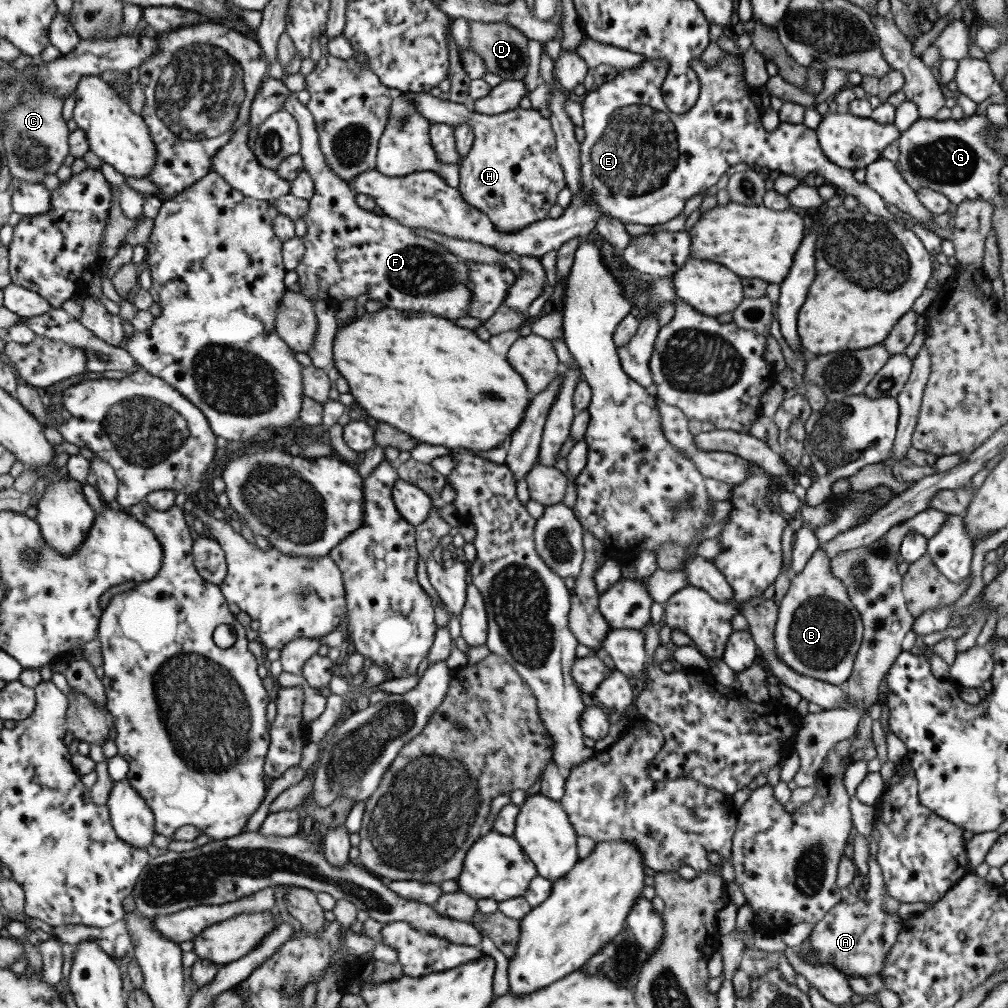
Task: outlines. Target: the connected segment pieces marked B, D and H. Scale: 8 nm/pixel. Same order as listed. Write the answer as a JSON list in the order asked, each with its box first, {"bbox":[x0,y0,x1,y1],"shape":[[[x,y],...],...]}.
[{"bbox":[772,547,863,687],"shape":[[[818,547],[804,569],[790,576],[789,587],[778,603],[772,641],[776,657],[797,674],[842,687],[852,671],[863,629],[845,587],[831,576],[829,562]]]},{"bbox":[468,21,528,81],"shape":[[[468,21],[468,41],[472,51],[481,57],[485,71],[499,76],[502,81],[522,80],[528,66],[527,40],[519,29],[506,22]]]},{"bbox":[397,92,566,233],"shape":[[[397,92],[405,95],[430,124],[445,123],[455,128],[457,125],[467,125],[473,133],[472,145],[467,154],[457,164],[459,182],[457,190],[460,197],[475,210],[487,216],[487,220],[500,233],[514,233],[531,223],[548,218],[551,206],[559,190],[566,187],[564,176],[556,155],[555,137],[549,119],[541,117],[536,109],[521,109],[520,107],[494,115],[479,114],[469,108],[468,103],[461,104],[444,101],[436,96],[436,92]]]}]

